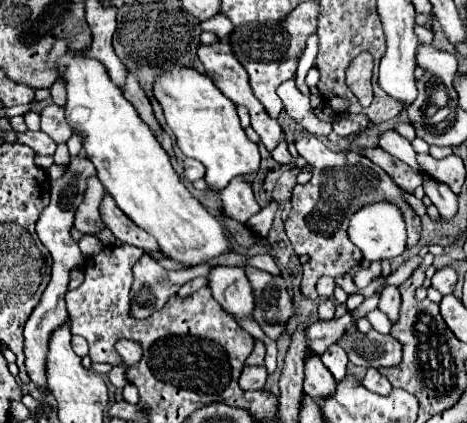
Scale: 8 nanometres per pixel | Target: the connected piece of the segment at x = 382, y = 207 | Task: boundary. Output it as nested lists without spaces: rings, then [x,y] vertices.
[[[373,202],[373,204],[365,204],[361,206],[353,218],[349,220],[349,228],[347,228],[349,240],[363,252],[363,258],[367,262],[375,262],[375,260],[391,260],[399,254],[403,254],[405,250],[405,242],[407,242],[407,234],[405,234],[405,220],[401,216],[401,208],[397,208],[391,202]]]

